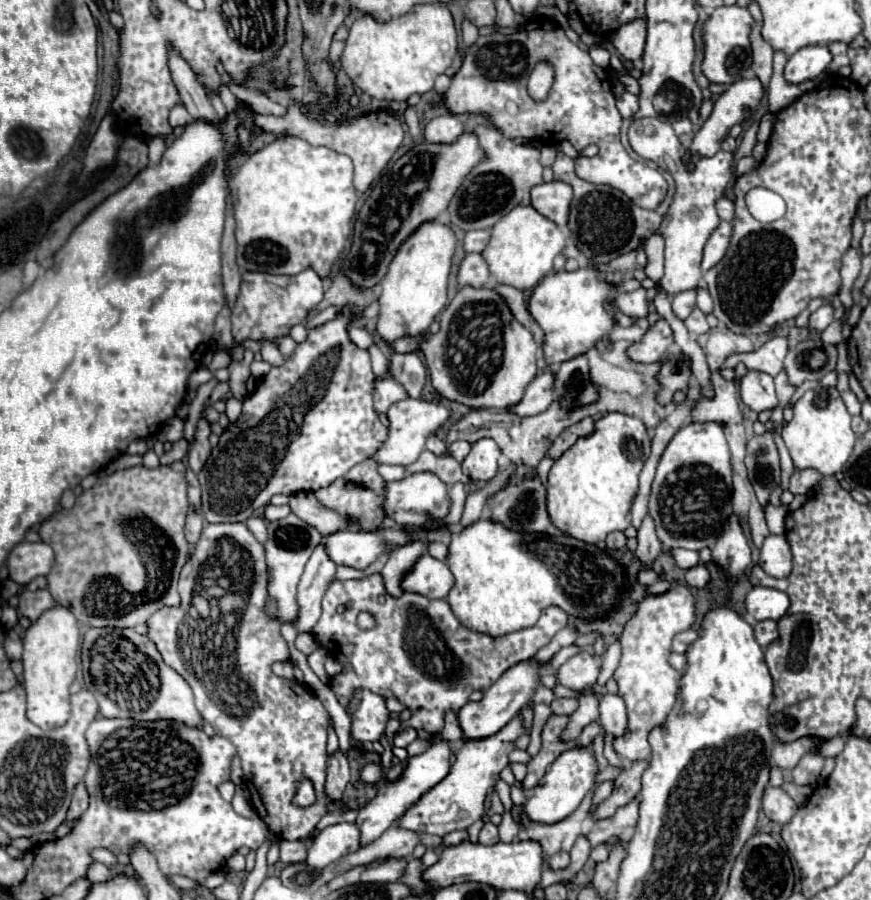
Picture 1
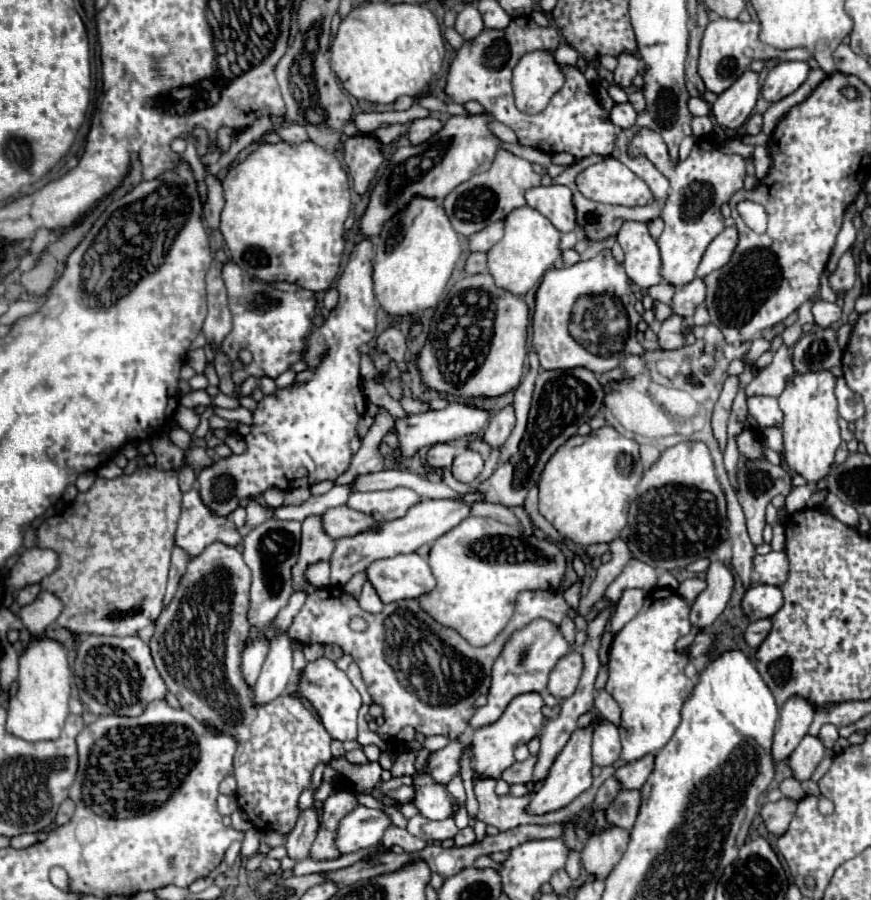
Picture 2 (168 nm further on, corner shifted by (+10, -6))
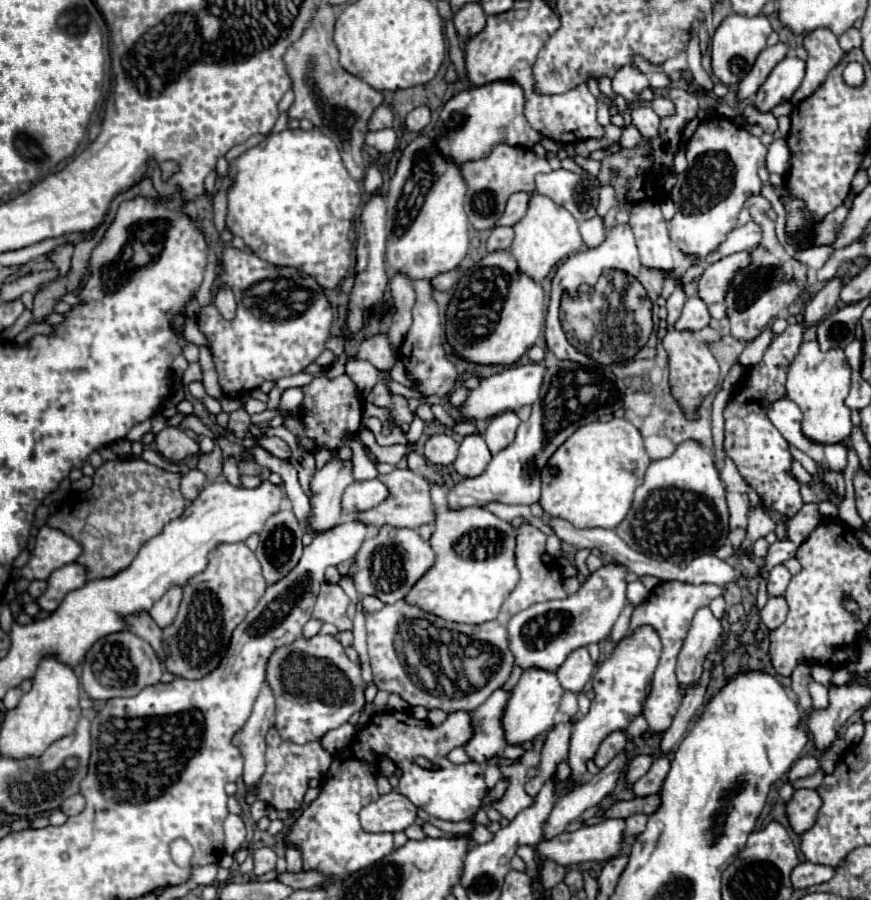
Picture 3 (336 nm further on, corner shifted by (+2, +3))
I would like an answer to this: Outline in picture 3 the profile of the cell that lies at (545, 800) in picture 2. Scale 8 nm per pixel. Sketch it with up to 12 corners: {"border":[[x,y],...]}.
{"border":[[653,626],[619,640],[577,720],[571,780],[611,732],[643,712],[661,640]]}

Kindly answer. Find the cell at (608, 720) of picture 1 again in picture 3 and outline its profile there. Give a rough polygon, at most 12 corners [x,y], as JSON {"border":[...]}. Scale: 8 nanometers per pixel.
{"border":[[613,732],[601,742],[595,764],[605,766],[625,748],[623,732]]}

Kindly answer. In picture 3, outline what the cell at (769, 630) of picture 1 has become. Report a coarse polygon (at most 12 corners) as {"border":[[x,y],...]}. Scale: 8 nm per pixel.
{"border":[[771,596],[761,610],[761,624],[775,630],[785,622],[789,606]]}

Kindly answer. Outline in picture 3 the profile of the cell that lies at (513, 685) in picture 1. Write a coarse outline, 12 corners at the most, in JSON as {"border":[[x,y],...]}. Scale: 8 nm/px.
{"border":[[615,560],[509,622],[521,668],[555,672],[607,638],[627,602]]}

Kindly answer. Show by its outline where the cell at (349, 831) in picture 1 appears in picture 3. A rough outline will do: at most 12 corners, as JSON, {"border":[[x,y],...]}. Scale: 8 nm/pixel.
{"border":[[397,790],[367,804],[365,832],[399,832],[417,806]]}

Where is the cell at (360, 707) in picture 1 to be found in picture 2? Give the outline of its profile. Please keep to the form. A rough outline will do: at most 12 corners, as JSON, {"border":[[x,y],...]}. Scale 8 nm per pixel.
{"border":[[331,659],[307,663],[299,695],[337,741],[357,739],[359,691]]}

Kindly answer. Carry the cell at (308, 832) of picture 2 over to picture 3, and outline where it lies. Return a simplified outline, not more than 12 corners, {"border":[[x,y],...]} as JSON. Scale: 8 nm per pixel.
{"border":[[287,850],[287,870],[299,872],[301,870],[301,852]]}

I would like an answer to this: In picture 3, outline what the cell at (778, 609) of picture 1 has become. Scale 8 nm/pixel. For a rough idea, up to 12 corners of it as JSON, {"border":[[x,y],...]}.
{"border":[[783,564],[769,572],[767,592],[783,596],[789,582],[789,570]]}

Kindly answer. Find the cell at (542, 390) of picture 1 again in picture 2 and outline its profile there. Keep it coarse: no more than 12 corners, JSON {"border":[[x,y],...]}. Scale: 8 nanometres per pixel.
{"border":[[513,405],[489,419],[483,441],[501,447],[515,425]]}

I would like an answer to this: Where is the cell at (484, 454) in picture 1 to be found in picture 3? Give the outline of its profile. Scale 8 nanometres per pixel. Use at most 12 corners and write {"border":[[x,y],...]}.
{"border":[[479,434],[463,438],[453,468],[475,478],[491,462]]}

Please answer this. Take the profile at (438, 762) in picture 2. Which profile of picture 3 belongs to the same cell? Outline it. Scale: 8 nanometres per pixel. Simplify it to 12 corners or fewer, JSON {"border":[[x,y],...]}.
{"border":[[495,690],[471,715],[469,756],[485,764],[509,744],[501,714],[509,692]]}

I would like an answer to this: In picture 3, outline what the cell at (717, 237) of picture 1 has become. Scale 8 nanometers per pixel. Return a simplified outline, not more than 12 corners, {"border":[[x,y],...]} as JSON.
{"border":[[757,222],[737,226],[707,262],[753,250],[761,242]]}

